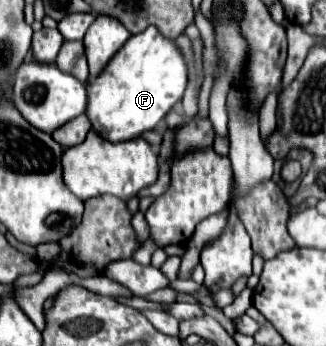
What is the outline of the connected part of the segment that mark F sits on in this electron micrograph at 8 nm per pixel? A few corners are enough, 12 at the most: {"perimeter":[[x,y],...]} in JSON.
{"perimeter":[[156,27],[86,83],[92,129],[118,143],[182,99],[186,61]]}

